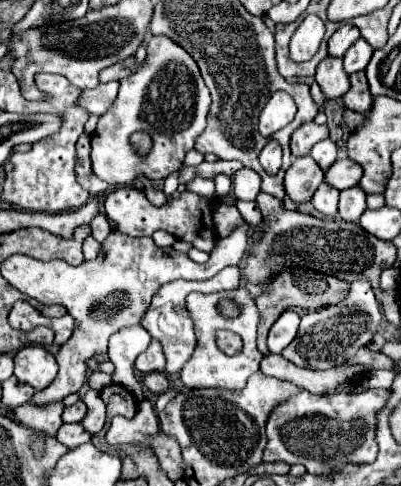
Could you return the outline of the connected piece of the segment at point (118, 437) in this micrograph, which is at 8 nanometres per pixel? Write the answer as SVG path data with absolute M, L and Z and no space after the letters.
M149 400L139 404L135 418L128 420L122 416L115 416L106 434L110 445L137 444L153 452L151 438L159 432L159 422Z

